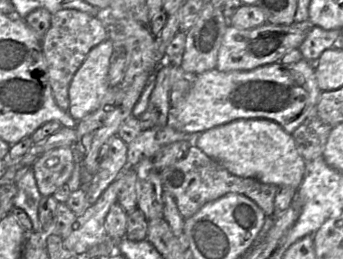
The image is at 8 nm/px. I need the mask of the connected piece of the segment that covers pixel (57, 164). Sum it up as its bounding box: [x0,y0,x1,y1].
[31,147,74,196]

